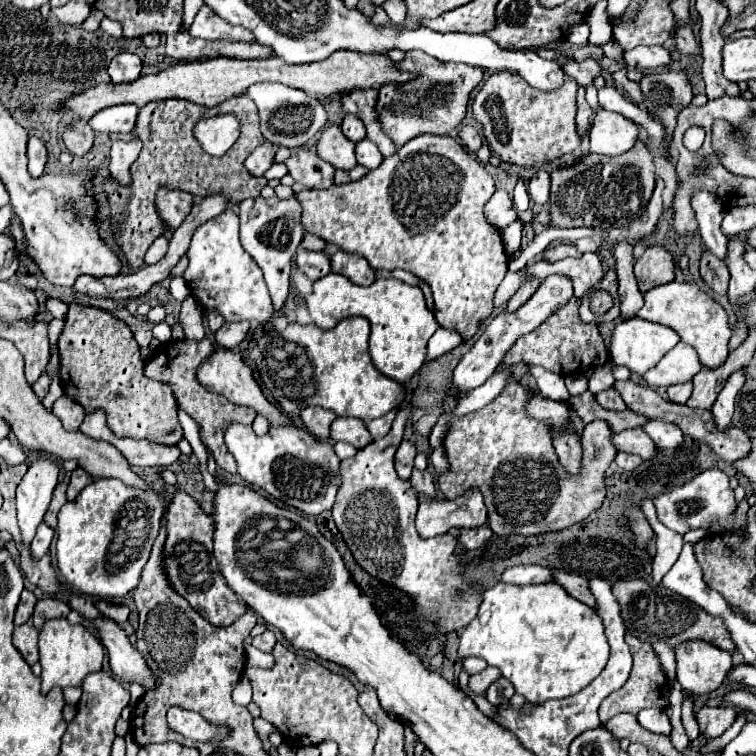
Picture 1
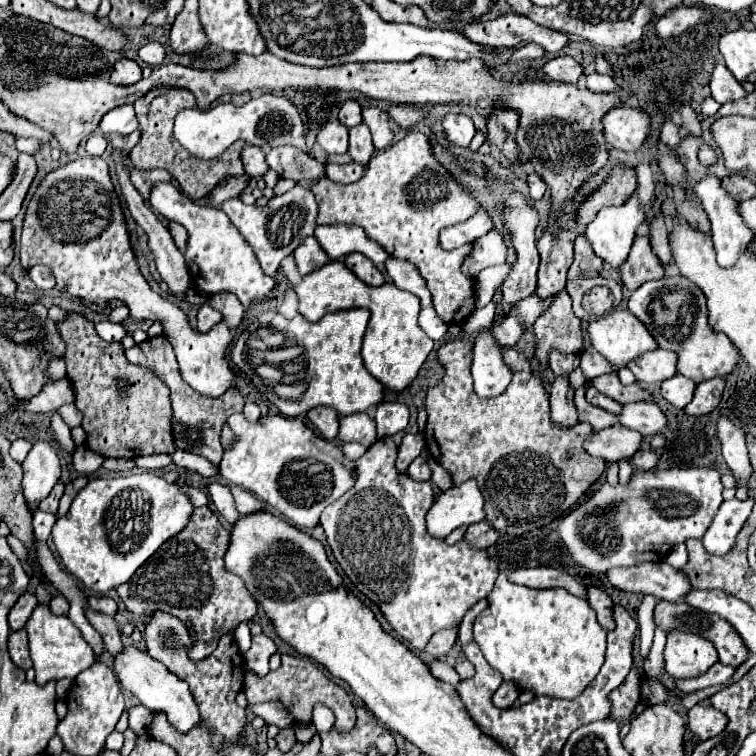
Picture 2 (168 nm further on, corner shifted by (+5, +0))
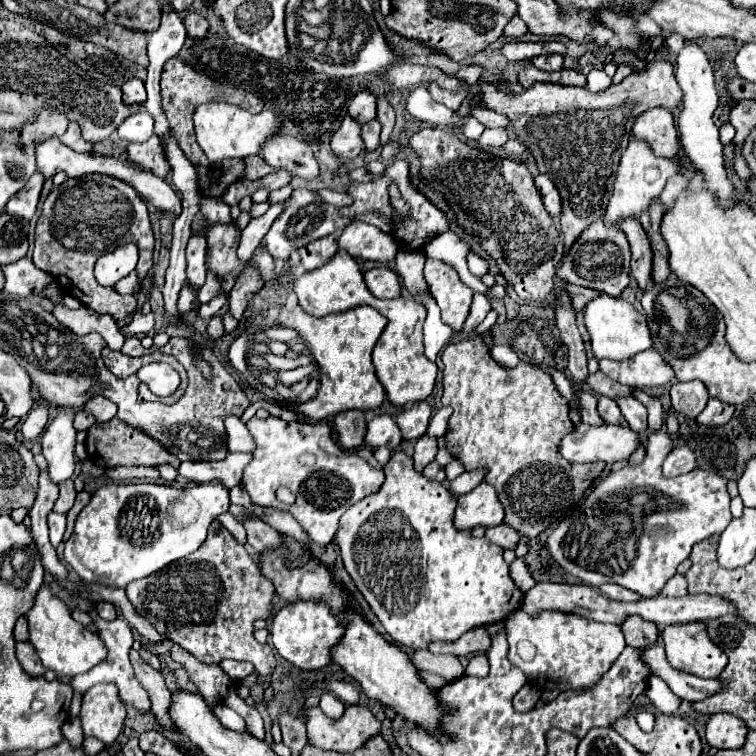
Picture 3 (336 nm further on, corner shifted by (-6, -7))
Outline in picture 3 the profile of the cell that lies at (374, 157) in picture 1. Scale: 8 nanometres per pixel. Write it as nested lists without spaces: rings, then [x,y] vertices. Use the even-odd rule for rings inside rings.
[[[373,119],[371,123],[365,123],[361,129],[361,139],[365,143],[365,149],[371,153],[379,147],[379,133],[381,133],[381,125],[377,119]]]

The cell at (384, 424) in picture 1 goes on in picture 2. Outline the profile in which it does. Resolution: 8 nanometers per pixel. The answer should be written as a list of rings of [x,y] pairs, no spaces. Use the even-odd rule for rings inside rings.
[[[382,402],[376,410],[376,426],[378,426],[378,438],[394,436],[396,432],[402,432],[408,426],[410,410],[402,402]]]

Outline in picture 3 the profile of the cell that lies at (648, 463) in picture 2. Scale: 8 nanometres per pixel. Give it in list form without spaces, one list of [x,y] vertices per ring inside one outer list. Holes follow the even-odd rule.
[[[677,445],[663,461],[663,475],[677,477],[695,469],[695,455],[687,445]]]

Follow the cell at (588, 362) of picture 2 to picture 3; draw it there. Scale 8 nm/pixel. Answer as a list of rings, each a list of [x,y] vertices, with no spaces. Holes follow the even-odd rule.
[[[647,349],[627,361],[599,359],[599,371],[631,389],[653,389],[675,381],[673,367],[655,349]]]

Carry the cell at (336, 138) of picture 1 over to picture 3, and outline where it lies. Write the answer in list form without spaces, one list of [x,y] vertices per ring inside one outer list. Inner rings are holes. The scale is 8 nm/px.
[[[347,115],[347,119],[343,119],[343,125],[331,137],[333,153],[341,159],[355,159],[363,151],[363,141],[359,133],[361,133],[361,125]]]

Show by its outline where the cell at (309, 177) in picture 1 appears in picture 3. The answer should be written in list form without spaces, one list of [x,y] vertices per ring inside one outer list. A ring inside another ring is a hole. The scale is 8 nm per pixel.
[[[275,135],[267,139],[263,145],[261,157],[275,169],[285,169],[297,179],[317,179],[319,163],[311,151],[311,147],[289,135]]]

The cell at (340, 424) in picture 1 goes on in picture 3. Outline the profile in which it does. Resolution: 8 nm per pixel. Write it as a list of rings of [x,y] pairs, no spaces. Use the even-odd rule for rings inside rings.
[[[377,415],[367,423],[367,433],[365,433],[365,445],[375,449],[375,447],[389,447],[395,449],[401,443],[399,427],[389,415]]]

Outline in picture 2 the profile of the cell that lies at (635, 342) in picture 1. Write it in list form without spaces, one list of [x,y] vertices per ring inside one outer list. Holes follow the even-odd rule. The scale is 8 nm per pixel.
[[[616,308],[600,320],[590,320],[588,336],[592,346],[618,368],[626,366],[636,356],[658,348],[646,326],[630,310]]]

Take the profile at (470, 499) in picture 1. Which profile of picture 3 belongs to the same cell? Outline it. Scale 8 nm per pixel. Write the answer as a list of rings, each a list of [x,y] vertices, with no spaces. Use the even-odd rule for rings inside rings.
[[[489,483],[477,485],[471,493],[457,497],[455,527],[469,531],[475,527],[495,527],[503,523],[503,505],[497,499],[495,489]]]

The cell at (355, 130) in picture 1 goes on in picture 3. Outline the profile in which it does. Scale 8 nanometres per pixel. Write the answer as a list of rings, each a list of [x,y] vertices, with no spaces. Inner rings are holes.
[[[361,91],[361,93],[355,95],[355,99],[351,101],[351,105],[349,105],[349,115],[351,115],[357,123],[365,125],[365,123],[369,123],[371,119],[375,119],[375,105],[377,105],[375,95],[369,93],[369,91]]]

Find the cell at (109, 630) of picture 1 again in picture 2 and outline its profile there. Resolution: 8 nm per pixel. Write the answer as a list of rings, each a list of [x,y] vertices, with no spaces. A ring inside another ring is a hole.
[[[126,646],[122,654],[116,656],[114,662],[114,670],[118,674],[118,680],[122,684],[122,688],[126,688],[128,692],[132,692],[146,708],[150,708],[152,712],[162,712],[166,714],[168,722],[182,734],[186,734],[188,730],[196,728],[200,724],[200,712],[198,706],[194,702],[194,696],[188,688],[188,684],[180,678],[176,678],[164,664],[160,664],[158,660],[154,660],[152,656],[148,656],[146,652],[138,650],[136,646]]]

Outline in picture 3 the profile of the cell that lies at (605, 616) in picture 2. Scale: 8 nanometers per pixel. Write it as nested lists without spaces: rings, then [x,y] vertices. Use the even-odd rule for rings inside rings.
[[[629,615],[621,623],[621,631],[625,635],[627,645],[631,647],[649,647],[657,639],[657,625],[651,621],[641,619],[639,615]]]

